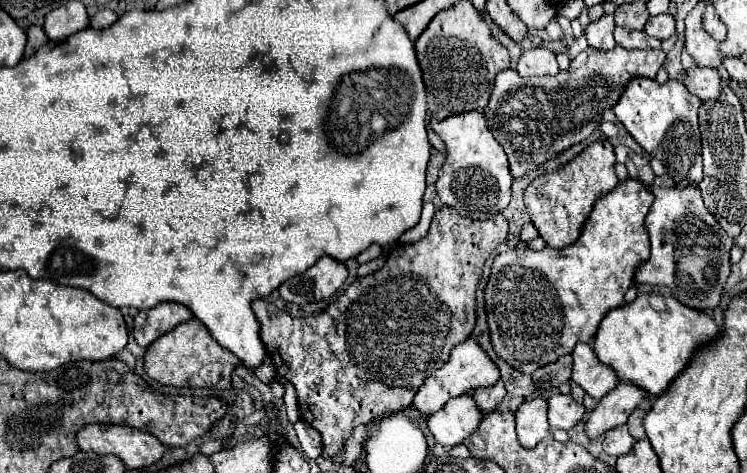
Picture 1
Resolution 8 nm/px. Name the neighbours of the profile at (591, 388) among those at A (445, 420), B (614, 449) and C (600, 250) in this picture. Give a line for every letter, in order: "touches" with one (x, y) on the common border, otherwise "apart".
A: apart
B: apart
C: touches (580, 342)

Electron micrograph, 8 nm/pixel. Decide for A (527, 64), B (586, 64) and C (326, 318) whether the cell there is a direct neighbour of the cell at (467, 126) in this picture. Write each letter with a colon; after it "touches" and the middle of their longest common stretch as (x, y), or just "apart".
A: apart
B: touches (501, 146)
C: touches (469, 217)

